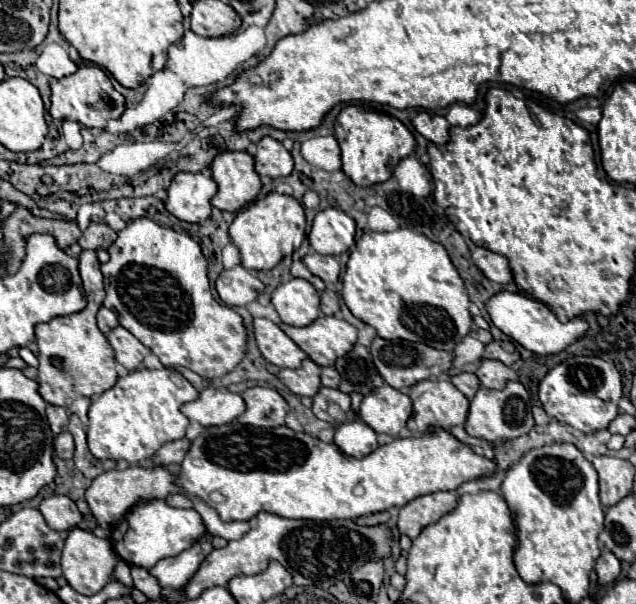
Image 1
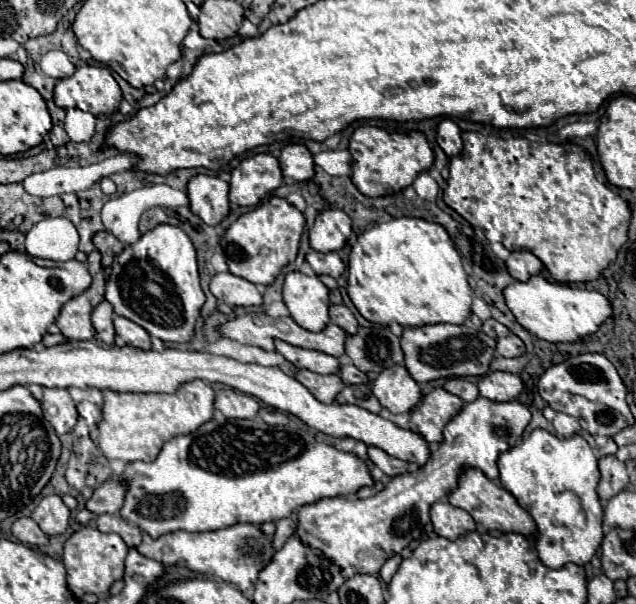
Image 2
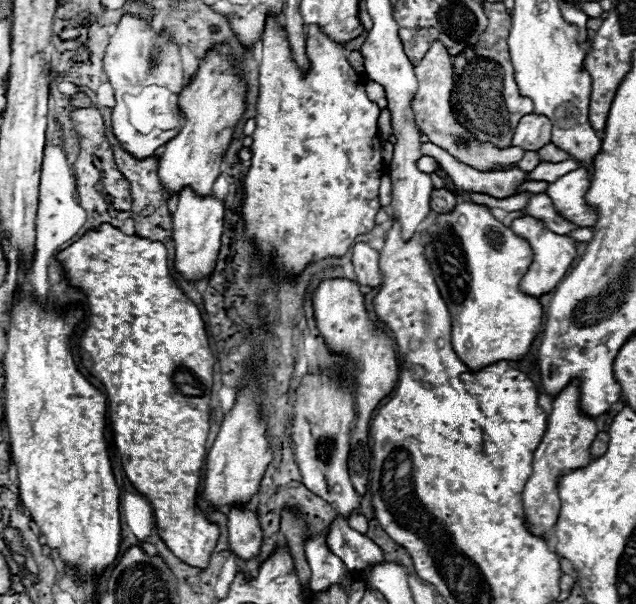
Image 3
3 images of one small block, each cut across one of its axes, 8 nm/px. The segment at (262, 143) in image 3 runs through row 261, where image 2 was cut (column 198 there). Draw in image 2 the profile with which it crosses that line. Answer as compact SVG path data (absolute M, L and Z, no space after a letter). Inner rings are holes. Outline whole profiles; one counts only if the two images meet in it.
M160 224L154 230L140 236L138 242L128 244L112 264L112 274L106 284L106 300L114 306L118 316L132 320L142 326L150 336L160 338L162 342L190 342L194 338L194 328L200 318L200 308L206 302L206 296L200 288L196 250L192 240L184 230L170 224Z

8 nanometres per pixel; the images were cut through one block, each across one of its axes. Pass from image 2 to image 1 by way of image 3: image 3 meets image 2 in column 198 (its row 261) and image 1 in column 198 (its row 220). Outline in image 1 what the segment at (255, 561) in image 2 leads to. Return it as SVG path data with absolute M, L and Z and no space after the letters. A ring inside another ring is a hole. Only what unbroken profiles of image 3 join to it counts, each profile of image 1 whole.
M152 500L146 506L134 506L124 520L112 530L110 542L116 554L130 566L152 568L158 560L166 556L178 556L182 550L196 544L206 534L202 516L188 508L172 508L164 500Z

